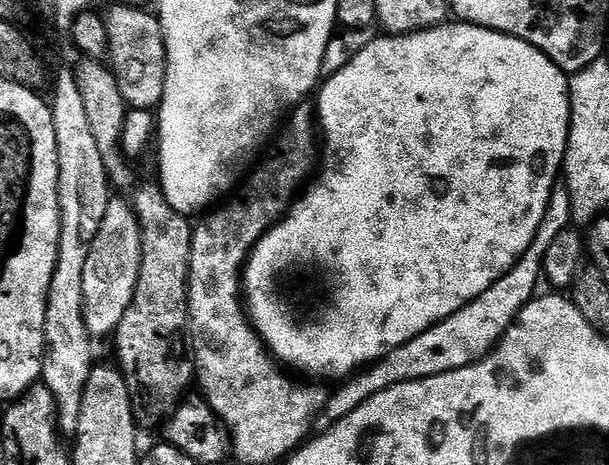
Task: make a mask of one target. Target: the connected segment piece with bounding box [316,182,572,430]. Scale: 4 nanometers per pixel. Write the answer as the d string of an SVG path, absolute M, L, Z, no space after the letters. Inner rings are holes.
M558 182L552 188L550 202L546 206L546 214L542 218L542 226L538 226L538 234L534 242L525 250L524 255L516 261L510 271L498 282L494 282L478 298L474 298L462 310L455 312L430 330L418 334L410 342L393 348L381 360L365 369L362 373L351 377L336 392L332 392L320 414L316 418L319 429L331 428L346 414L352 413L362 402L374 394L388 389L392 385L404 384L406 381L424 380L438 374L462 369L478 360L483 360L500 342L500 337L507 332L523 308L537 295L536 283L541 283L544 255L550 250L550 242L558 238L569 227L572 220L572 207L567 183Z

